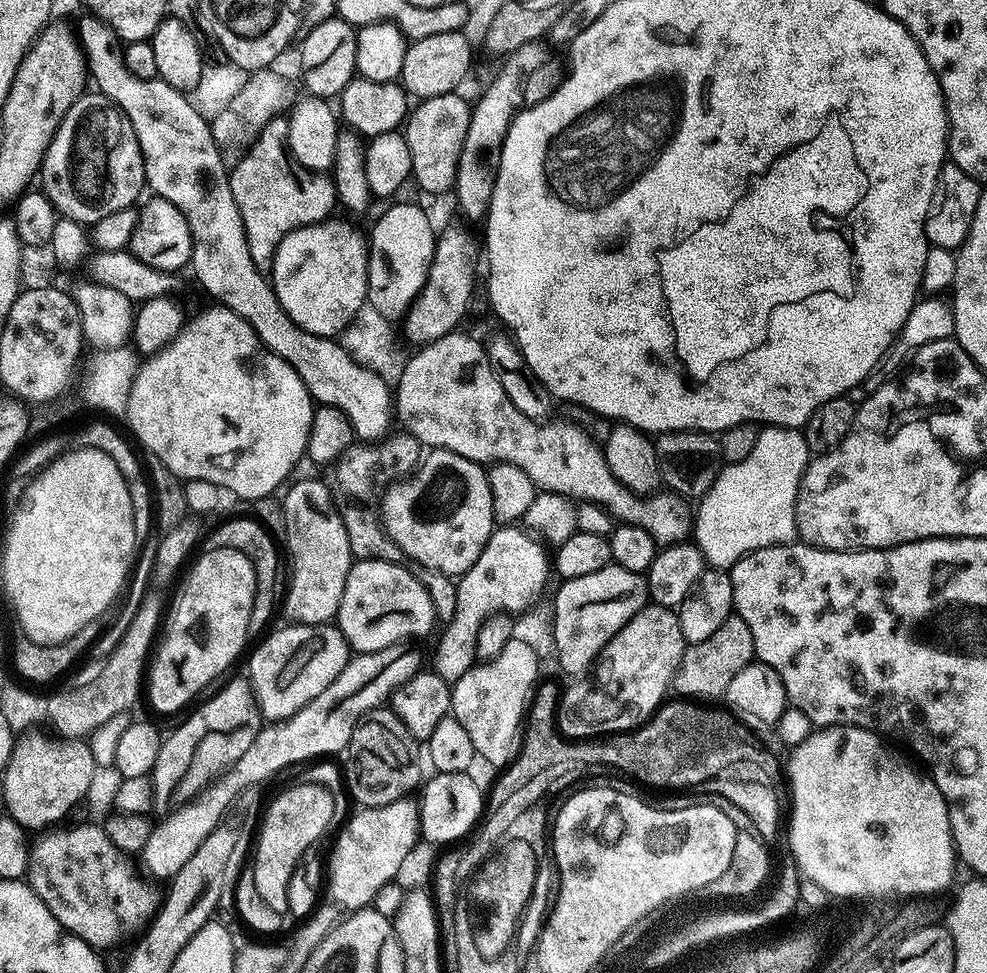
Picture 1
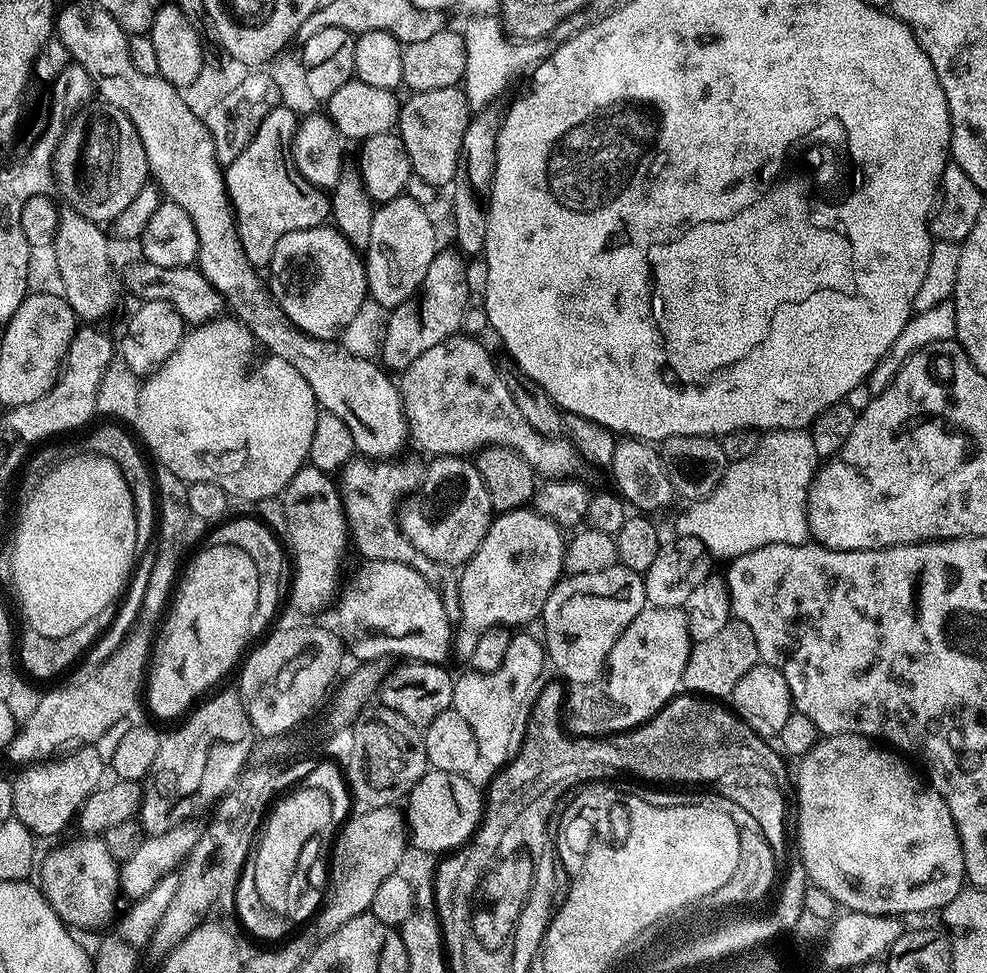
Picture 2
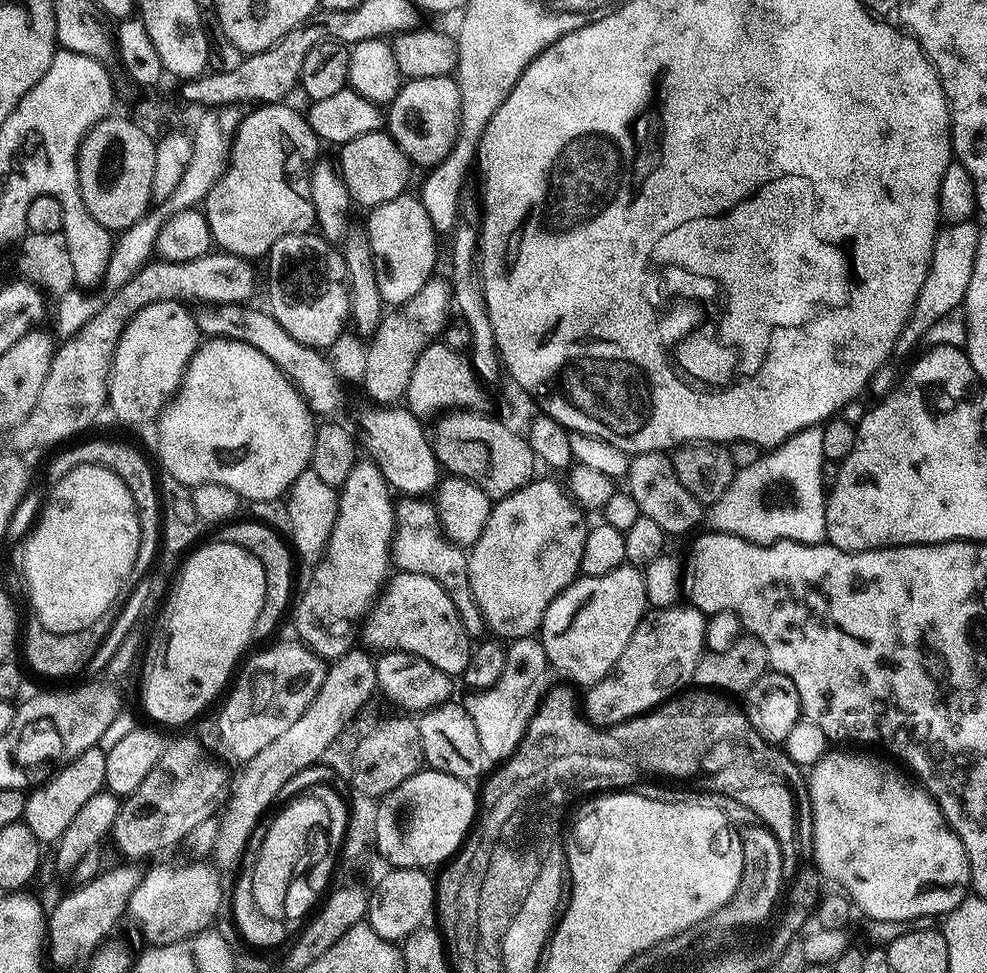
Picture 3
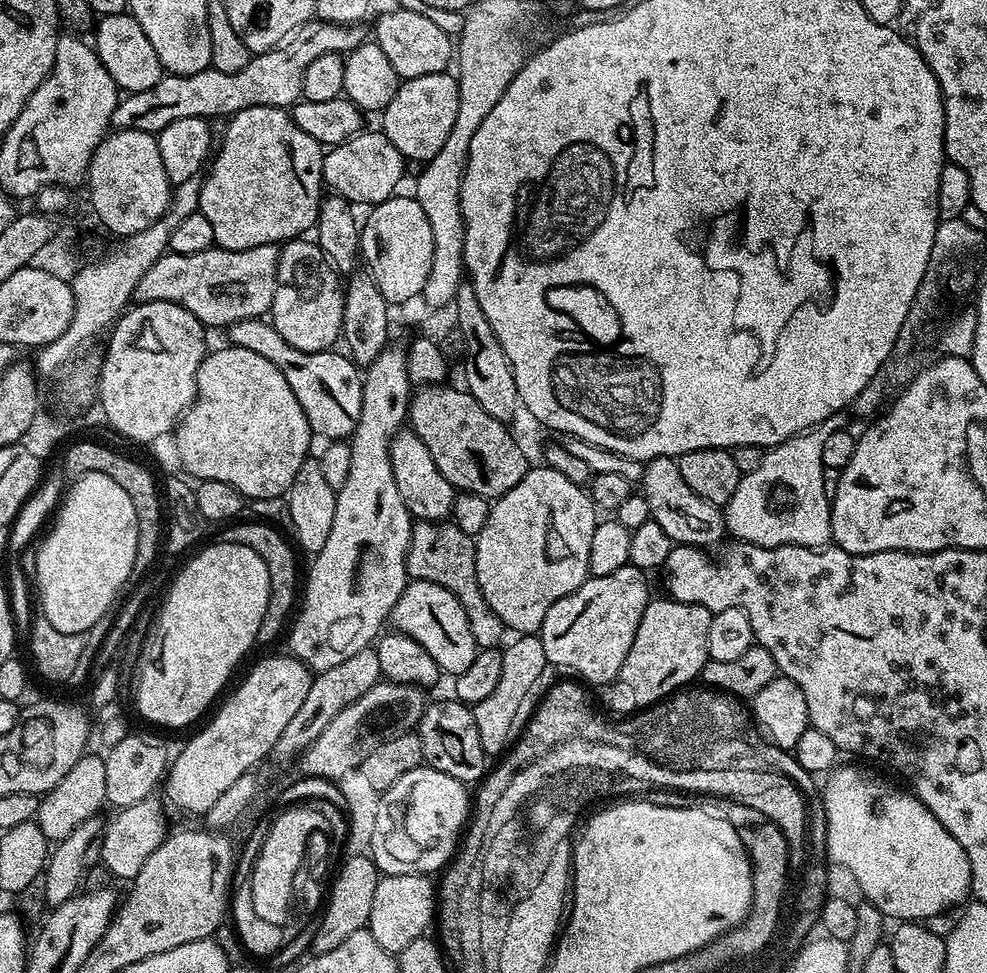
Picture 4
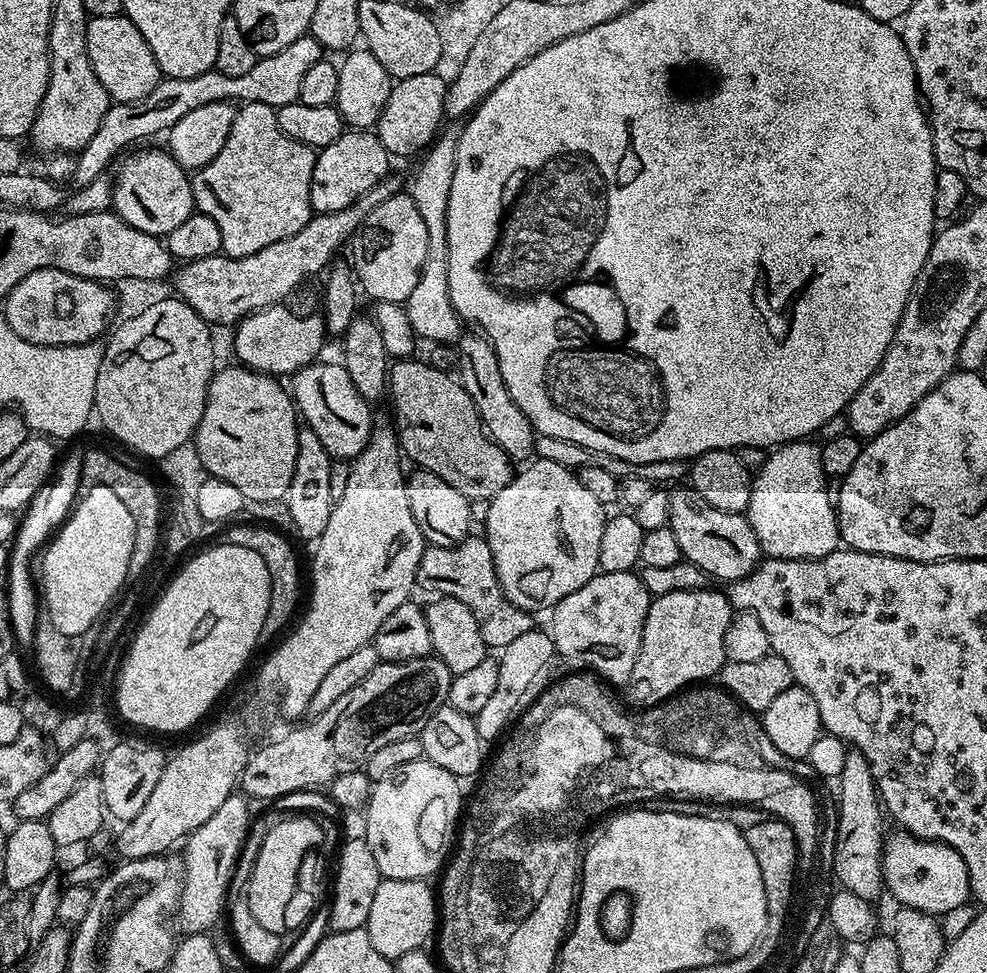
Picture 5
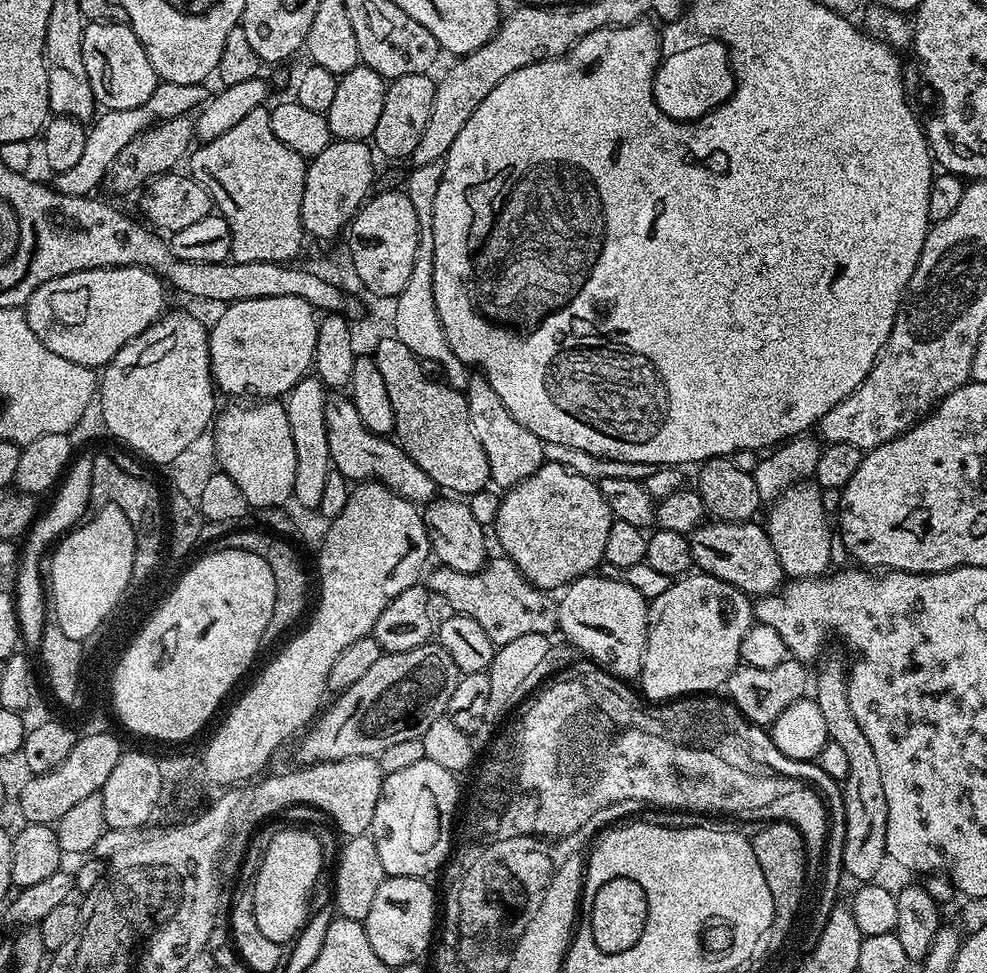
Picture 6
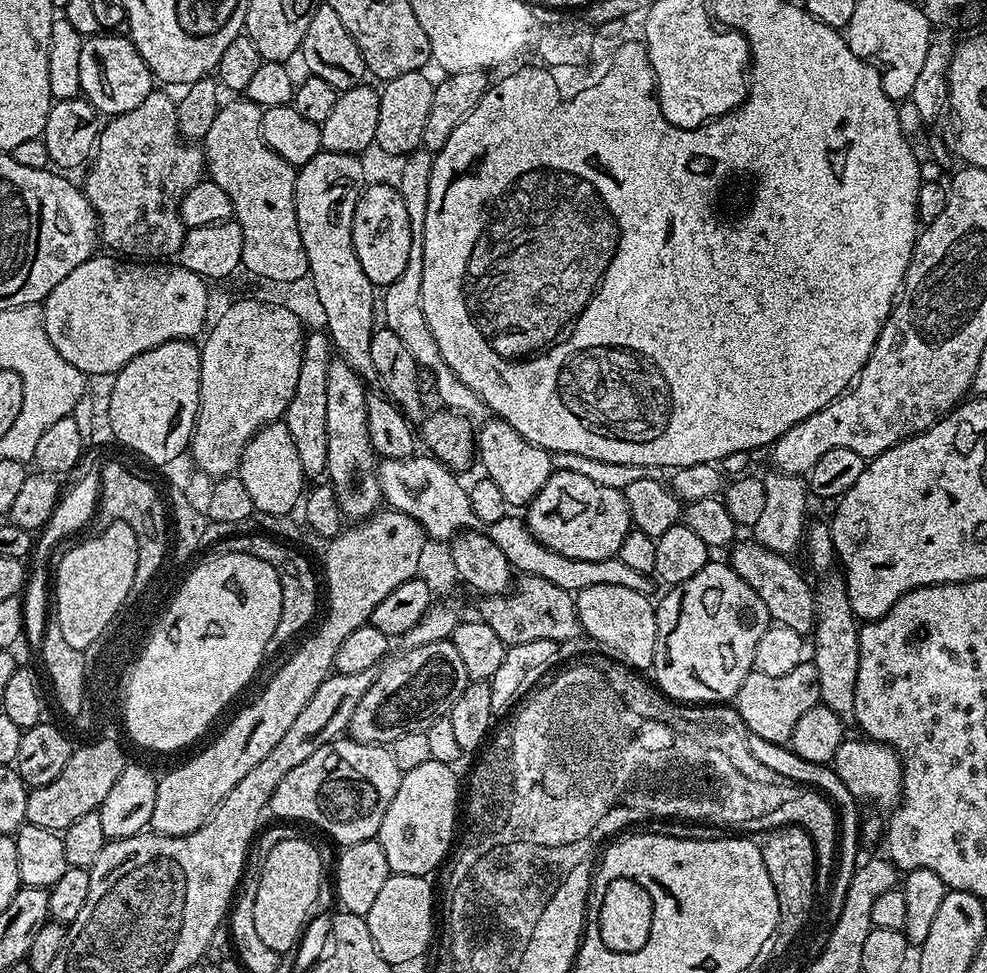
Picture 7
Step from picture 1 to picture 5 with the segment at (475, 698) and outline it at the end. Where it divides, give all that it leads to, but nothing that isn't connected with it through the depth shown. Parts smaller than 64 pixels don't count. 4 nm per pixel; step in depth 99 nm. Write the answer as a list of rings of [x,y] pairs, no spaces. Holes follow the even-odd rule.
[[[533,630],[514,638],[514,642],[499,653],[498,659],[498,687],[483,710],[474,717],[478,734],[485,742],[499,741],[509,725],[543,694],[553,679],[552,663],[557,663],[558,657],[551,635],[547,631]]]

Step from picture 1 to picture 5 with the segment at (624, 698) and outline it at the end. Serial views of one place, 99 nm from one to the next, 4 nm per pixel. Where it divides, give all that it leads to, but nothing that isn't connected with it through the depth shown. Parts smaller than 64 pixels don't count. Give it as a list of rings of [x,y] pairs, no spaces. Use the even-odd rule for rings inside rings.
[[[704,588],[694,590],[678,590],[674,594],[666,594],[653,599],[650,610],[646,614],[646,622],[642,630],[642,646],[638,650],[638,658],[634,662],[634,670],[626,685],[628,691],[627,703],[633,704],[636,710],[652,708],[661,700],[675,696],[677,692],[704,682],[707,676],[715,677],[724,665],[723,639],[726,638],[726,630],[734,617],[732,603],[727,595],[721,592],[708,592]]]

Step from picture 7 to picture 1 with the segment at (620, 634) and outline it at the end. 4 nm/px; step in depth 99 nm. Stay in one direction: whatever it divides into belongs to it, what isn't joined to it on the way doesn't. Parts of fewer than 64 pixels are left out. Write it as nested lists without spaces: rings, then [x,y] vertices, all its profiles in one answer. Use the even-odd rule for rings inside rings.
[[[611,563],[594,574],[582,578],[565,580],[559,585],[554,603],[553,628],[556,639],[555,655],[568,672],[584,672],[593,667],[600,652],[649,603],[648,581],[639,572],[622,570],[622,566]]]

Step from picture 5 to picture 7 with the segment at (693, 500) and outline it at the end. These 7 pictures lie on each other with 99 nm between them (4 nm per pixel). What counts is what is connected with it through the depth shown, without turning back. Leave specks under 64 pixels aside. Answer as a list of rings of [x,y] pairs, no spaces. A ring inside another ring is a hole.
[[[755,542],[739,544],[731,549],[731,566],[738,578],[742,578],[742,582],[746,582],[746,586],[750,586],[750,590],[754,590],[758,598],[762,598],[762,602],[766,602],[769,617],[777,625],[790,627],[803,634],[811,633],[816,622],[813,585],[804,581],[803,574],[791,564],[793,561],[789,557],[780,556],[774,550],[766,550],[766,546]]]

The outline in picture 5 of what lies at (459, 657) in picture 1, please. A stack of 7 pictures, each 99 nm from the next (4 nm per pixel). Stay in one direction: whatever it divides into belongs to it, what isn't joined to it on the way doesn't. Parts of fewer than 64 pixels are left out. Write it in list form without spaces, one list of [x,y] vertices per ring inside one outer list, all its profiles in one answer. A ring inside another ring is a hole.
[[[539,458],[521,468],[524,469],[521,472],[519,469],[512,481],[488,501],[488,516],[482,522],[482,532],[490,546],[496,577],[508,601],[523,612],[539,614],[543,608],[555,608],[566,594],[582,590],[582,586],[600,572],[598,545],[602,542],[606,508],[586,490],[586,486],[582,486],[579,475],[571,468]]]

